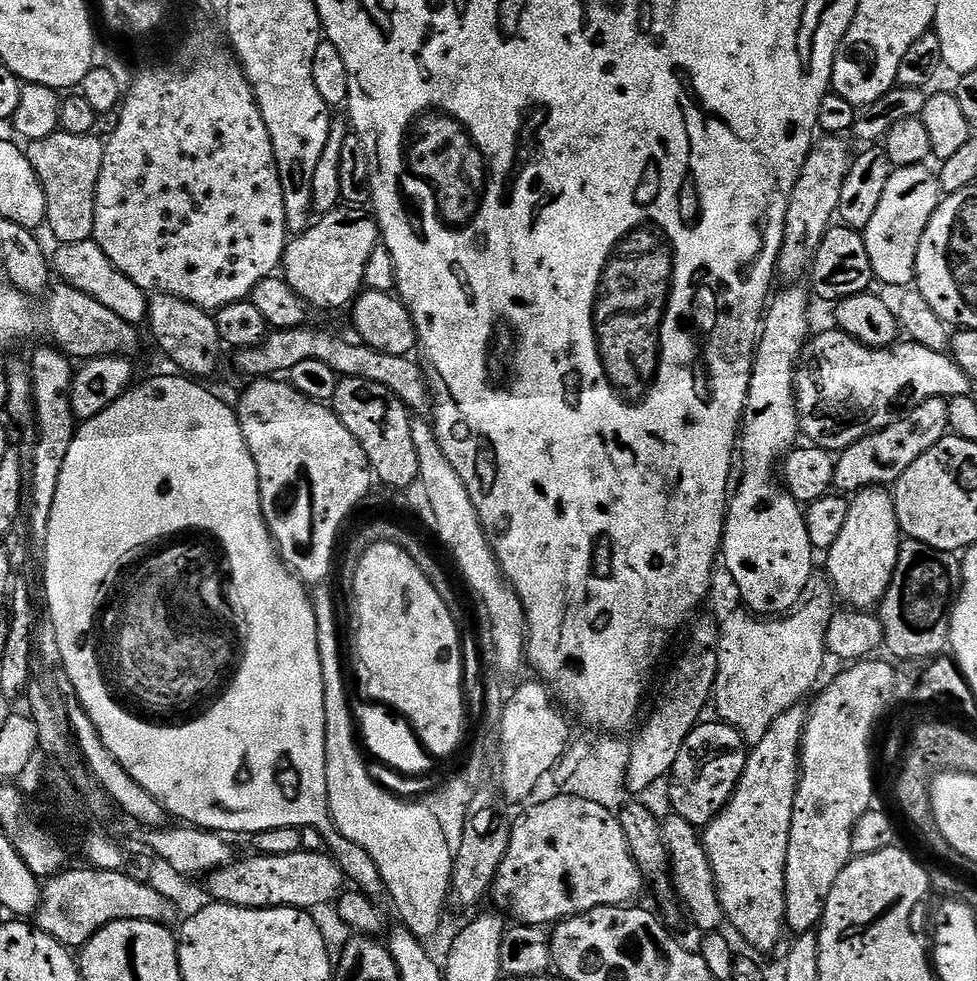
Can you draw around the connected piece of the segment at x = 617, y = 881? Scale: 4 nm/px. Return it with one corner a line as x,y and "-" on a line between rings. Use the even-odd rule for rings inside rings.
571,794
564,796
552,796
549,800
544,800
541,804
536,804
533,808
528,808
516,820
516,825
511,825
509,834
509,848
502,858
501,866
497,870
494,883
494,896
496,894
496,904
500,908
508,908
512,904
512,912
515,918
522,924
535,924
537,926
555,926
562,920
570,916
581,916
584,912
589,912
595,908
610,908
613,906
628,906
643,888
646,888
646,877
638,870
638,866
632,857
632,851
628,848
626,834
620,825
620,817
615,811
606,806
598,805
596,802
587,801
586,798
576,797

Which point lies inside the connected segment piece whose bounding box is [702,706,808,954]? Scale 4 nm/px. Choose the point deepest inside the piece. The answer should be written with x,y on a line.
747,842

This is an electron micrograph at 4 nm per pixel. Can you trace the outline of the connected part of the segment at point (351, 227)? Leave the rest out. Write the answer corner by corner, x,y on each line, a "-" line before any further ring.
337,206
285,244
283,279
304,299
309,309
347,309
363,289
366,264
379,242
380,229
373,215
358,206

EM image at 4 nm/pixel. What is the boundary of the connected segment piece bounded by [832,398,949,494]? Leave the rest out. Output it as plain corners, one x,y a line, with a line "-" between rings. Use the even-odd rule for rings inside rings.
930,398
918,405
917,408
903,413
890,426
879,428
877,432
862,437
858,442
854,442
849,448
845,448
843,452
839,453
835,457
836,469
832,479
835,491
840,494
855,494
862,491
863,488
895,485
899,476
906,474
906,470
910,466
914,466
914,462
918,462
918,458
922,458
922,454
926,454
926,450
930,450
930,446
934,446
946,435
949,435
948,400

